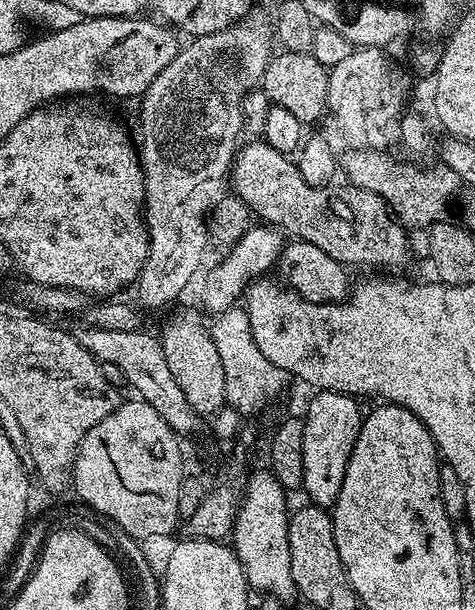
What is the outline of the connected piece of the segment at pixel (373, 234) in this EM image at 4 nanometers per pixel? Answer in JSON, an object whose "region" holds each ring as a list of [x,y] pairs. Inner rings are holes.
{"region":[[[253,138],[248,142],[250,144],[240,145],[233,161],[231,188],[236,196],[246,203],[254,217],[262,216],[265,219],[262,221],[280,226],[286,233],[289,231],[290,237],[311,242],[311,246],[319,246],[323,254],[331,254],[331,258],[335,258],[335,262],[340,264],[346,266],[354,264],[357,268],[373,268],[369,270],[384,270],[389,274],[400,273],[397,271],[409,260],[408,234],[410,233],[393,215],[383,198],[348,182],[337,182],[328,187],[308,185],[296,163],[286,153],[275,150],[261,138]]]}

